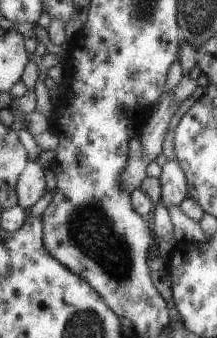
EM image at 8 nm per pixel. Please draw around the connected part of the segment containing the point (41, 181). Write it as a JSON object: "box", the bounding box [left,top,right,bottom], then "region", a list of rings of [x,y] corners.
{"box":[17,161,46,212],"region":[[[35,161],[26,163],[18,175],[17,191],[18,204],[27,212],[46,191],[44,168]]]}

